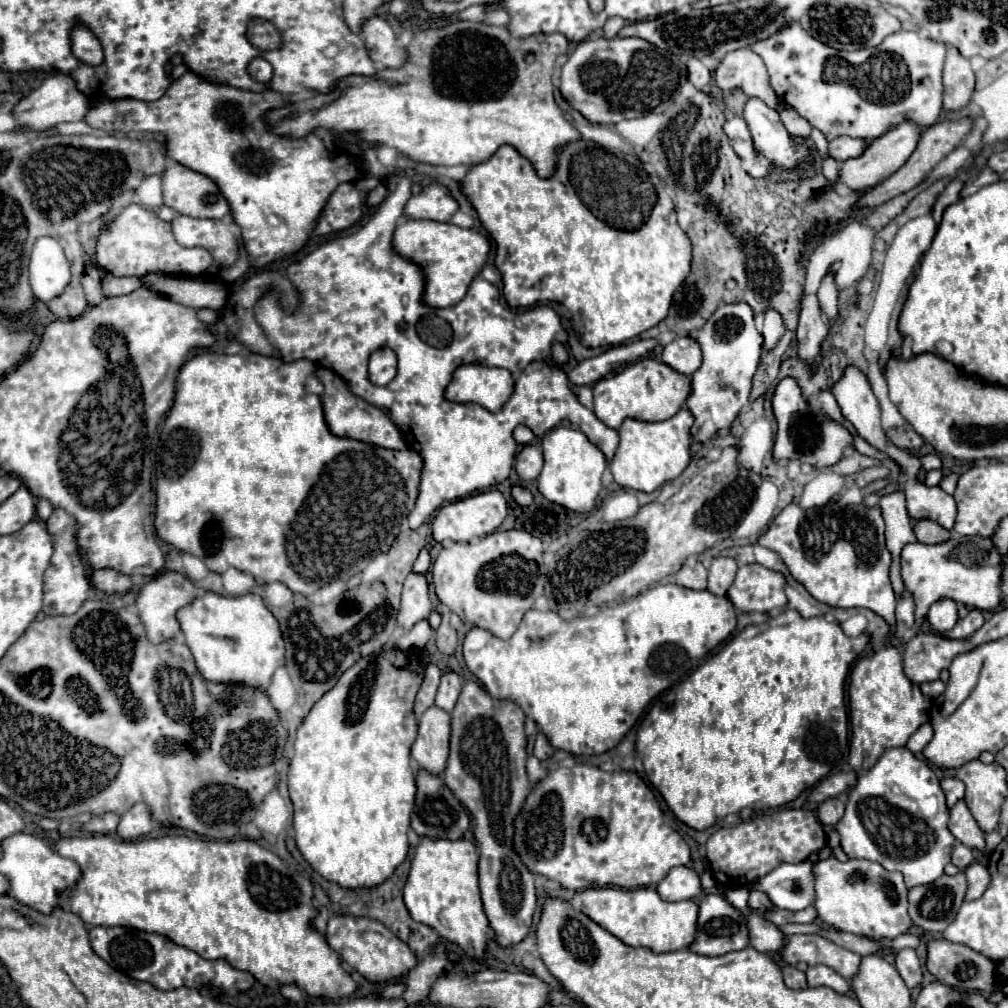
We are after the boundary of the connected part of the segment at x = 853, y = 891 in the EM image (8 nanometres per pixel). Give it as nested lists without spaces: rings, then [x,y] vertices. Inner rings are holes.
[[[830,856],[826,860],[814,862],[812,874],[816,892],[814,908],[826,926],[874,938],[896,938],[912,926],[906,898],[908,888],[900,872],[888,872],[870,860],[840,862]]]

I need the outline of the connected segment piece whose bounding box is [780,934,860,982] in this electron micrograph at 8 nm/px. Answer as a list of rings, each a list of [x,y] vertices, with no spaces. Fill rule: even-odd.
[[[812,934],[786,936],[786,946],[780,952],[780,956],[788,964],[806,962],[808,966],[814,966],[814,964],[830,966],[848,982],[852,982],[852,976],[858,972],[858,966],[860,966],[858,954],[848,952],[846,948],[840,948],[830,940],[824,940],[822,936],[812,936]]]

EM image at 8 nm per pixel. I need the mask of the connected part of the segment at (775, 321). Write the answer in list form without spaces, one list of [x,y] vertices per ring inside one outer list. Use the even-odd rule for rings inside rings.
[[[766,308],[764,312],[764,324],[760,328],[762,336],[764,336],[764,348],[774,348],[780,340],[780,336],[784,334],[784,324],[782,324],[782,318],[780,314],[774,310],[774,308]]]

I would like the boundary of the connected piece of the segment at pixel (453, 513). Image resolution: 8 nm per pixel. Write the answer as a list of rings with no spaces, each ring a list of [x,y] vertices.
[[[488,490],[488,492],[480,492],[474,496],[468,496],[464,500],[456,500],[452,504],[444,504],[438,514],[436,520],[432,522],[432,536],[436,542],[442,540],[454,540],[454,542],[468,542],[476,536],[486,536],[492,534],[502,520],[506,518],[506,500],[498,490]]]

